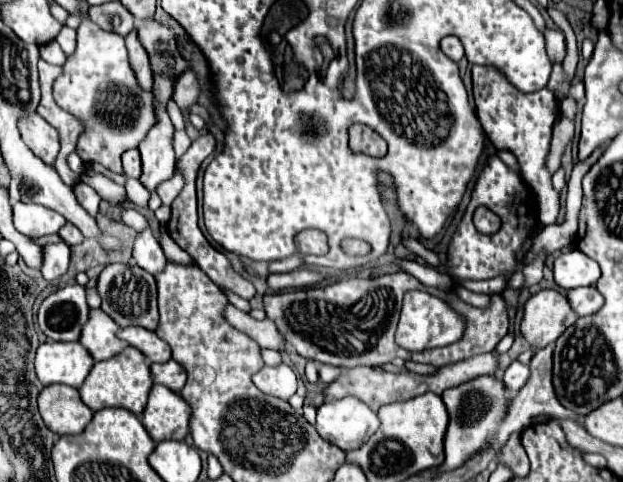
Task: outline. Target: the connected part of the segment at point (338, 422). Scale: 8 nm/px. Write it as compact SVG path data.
M355 397L327 401L317 409L317 433L345 453L359 449L379 429L379 417Z

